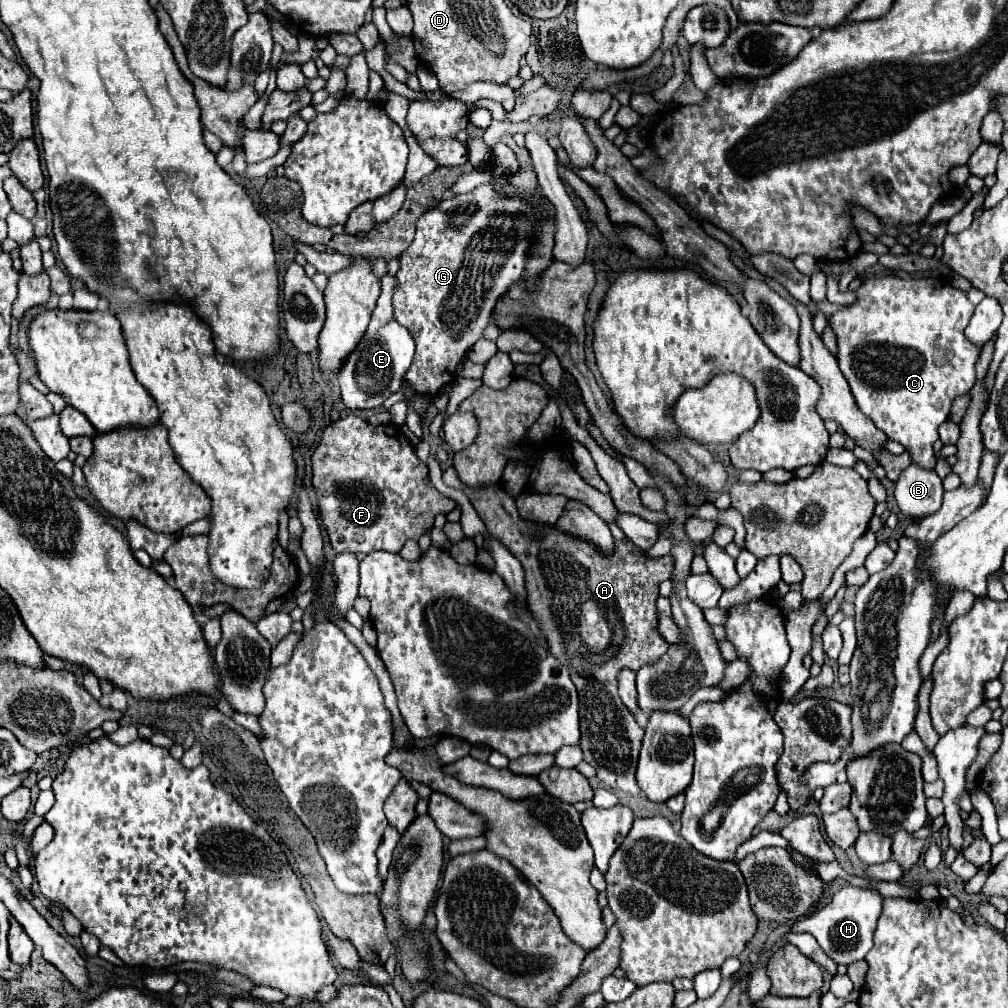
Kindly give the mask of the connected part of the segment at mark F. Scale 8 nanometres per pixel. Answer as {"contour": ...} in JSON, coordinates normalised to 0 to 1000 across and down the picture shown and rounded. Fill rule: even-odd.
{"contour":[[[352,411],[328,419],[320,427],[309,458],[316,494],[314,506],[334,548],[382,546],[396,550],[402,536],[416,536],[418,530],[426,528],[436,508],[445,510],[451,504],[449,496],[422,482],[424,464],[392,421],[368,423]]]}

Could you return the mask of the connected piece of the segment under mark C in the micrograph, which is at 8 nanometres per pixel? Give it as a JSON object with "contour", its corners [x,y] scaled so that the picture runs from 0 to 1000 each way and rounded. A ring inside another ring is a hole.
{"contour":[[[878,274],[878,276],[866,276],[866,278],[858,278],[856,284],[852,286],[852,298],[832,310],[828,310],[824,315],[822,315],[822,321],[830,333],[830,343],[832,343],[832,351],[830,351],[830,359],[834,363],[834,369],[838,373],[838,377],[842,379],[842,385],[844,385],[844,391],[848,395],[848,401],[850,405],[866,417],[866,421],[876,427],[880,431],[880,435],[888,437],[888,438],[894,438],[902,448],[904,448],[904,454],[908,460],[916,462],[916,464],[926,464],[928,460],[928,450],[926,450],[926,438],[932,435],[930,431],[930,425],[941,415],[941,409],[943,409],[943,401],[949,393],[955,393],[963,387],[963,383],[967,381],[969,373],[967,373],[967,359],[971,357],[971,349],[973,345],[969,345],[967,341],[959,339],[955,327],[959,325],[959,319],[965,312],[967,304],[959,298],[957,290],[945,286],[939,278],[932,278],[932,276],[912,276],[912,278],[906,278],[906,276],[886,276],[886,274]]]}

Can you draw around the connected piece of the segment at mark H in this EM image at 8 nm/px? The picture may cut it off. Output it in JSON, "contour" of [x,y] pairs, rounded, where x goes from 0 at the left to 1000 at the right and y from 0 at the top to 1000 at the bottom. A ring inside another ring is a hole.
{"contour":[[[838,879],[832,885],[826,887],[824,895],[813,903],[809,903],[805,909],[797,911],[786,921],[785,926],[803,925],[811,931],[813,938],[816,944],[828,954],[828,956],[838,956],[830,958],[830,968],[836,968],[840,964],[840,958],[844,954],[856,952],[860,944],[866,938],[866,925],[868,925],[868,915],[872,911],[876,891],[868,883],[860,881],[850,881],[850,879]]]}

